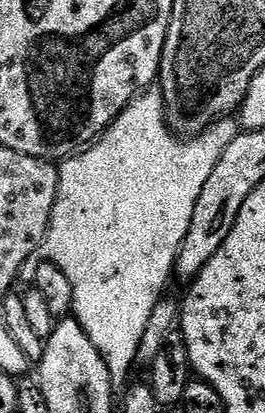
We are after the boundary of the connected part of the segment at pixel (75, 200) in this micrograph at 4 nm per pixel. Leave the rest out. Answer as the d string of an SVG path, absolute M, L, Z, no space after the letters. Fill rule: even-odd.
M147 89L123 109L120 117L116 117L114 124L99 139L94 140L89 147L79 151L77 155L71 155L61 164L58 173L58 196L56 197L56 205L52 209L50 228L46 231L46 241L41 243L32 257L21 267L19 280L26 282L26 285L33 284L36 269L45 262L54 263L60 269L64 269L68 281L72 281L73 318L78 320L92 344L102 354L103 361L107 363L114 381L120 381L135 366L137 349L140 348L140 341L143 340L148 319L158 301L163 298L164 292L162 290L165 289L166 282L172 279L174 275L174 262L178 259L178 250L188 233L188 225L192 225L192 215L196 213L196 201L200 201L200 189L204 189L204 181L208 181L208 177L212 177L212 169L216 169L216 161L220 161L220 157L224 157L224 149L228 149L228 145L232 145L232 141L238 134L240 134L239 120L234 117L223 117L216 120L211 127L206 128L199 135L179 137L171 131L170 125L166 121L166 103L162 100L161 90Z

